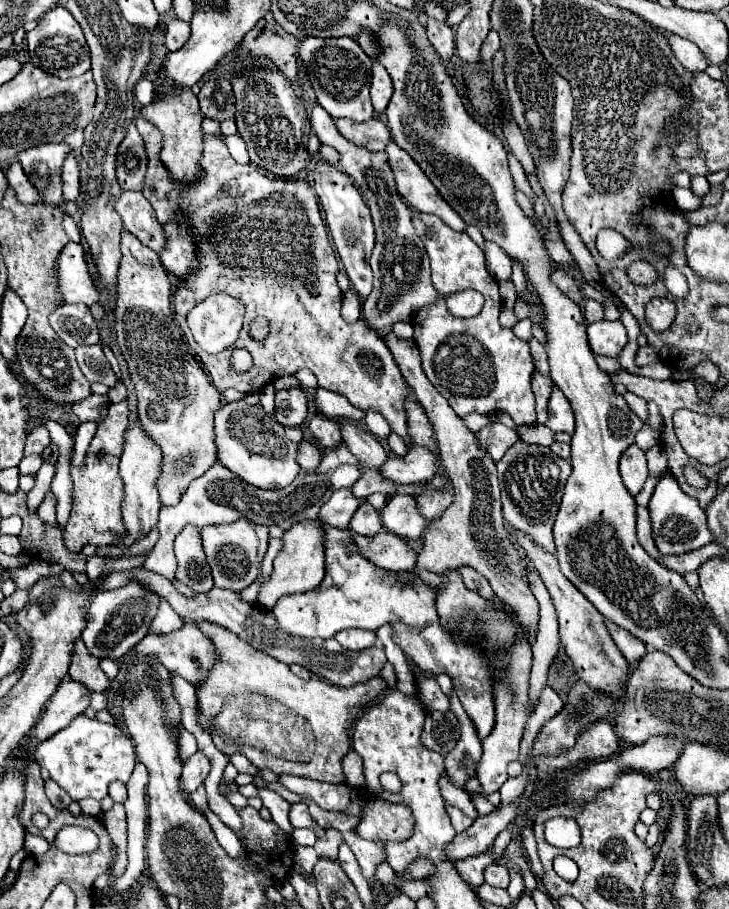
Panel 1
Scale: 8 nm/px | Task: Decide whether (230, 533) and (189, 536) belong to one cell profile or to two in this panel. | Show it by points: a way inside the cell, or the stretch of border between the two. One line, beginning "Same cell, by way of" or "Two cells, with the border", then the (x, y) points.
Two cells, with the border (200, 529), (203, 548), (207, 557), (207, 562), (211, 567), (212, 577), (214, 580), (214, 587)

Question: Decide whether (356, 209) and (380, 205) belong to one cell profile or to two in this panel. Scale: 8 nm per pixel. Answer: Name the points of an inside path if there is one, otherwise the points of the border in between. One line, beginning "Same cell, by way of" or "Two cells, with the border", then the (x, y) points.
Two cells, with the border (337, 166), (345, 174), (353, 178), (356, 187), (363, 195), (372, 214), (376, 234), (375, 248), (373, 248), (369, 258), (373, 277), (372, 288)

